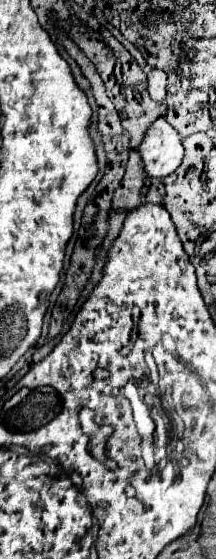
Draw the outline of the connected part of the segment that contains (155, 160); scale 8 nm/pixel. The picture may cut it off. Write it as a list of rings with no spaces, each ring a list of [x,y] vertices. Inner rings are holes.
[[[157,118],[139,146],[145,172],[151,178],[165,178],[177,170],[183,160],[183,144],[177,130],[165,120]]]

